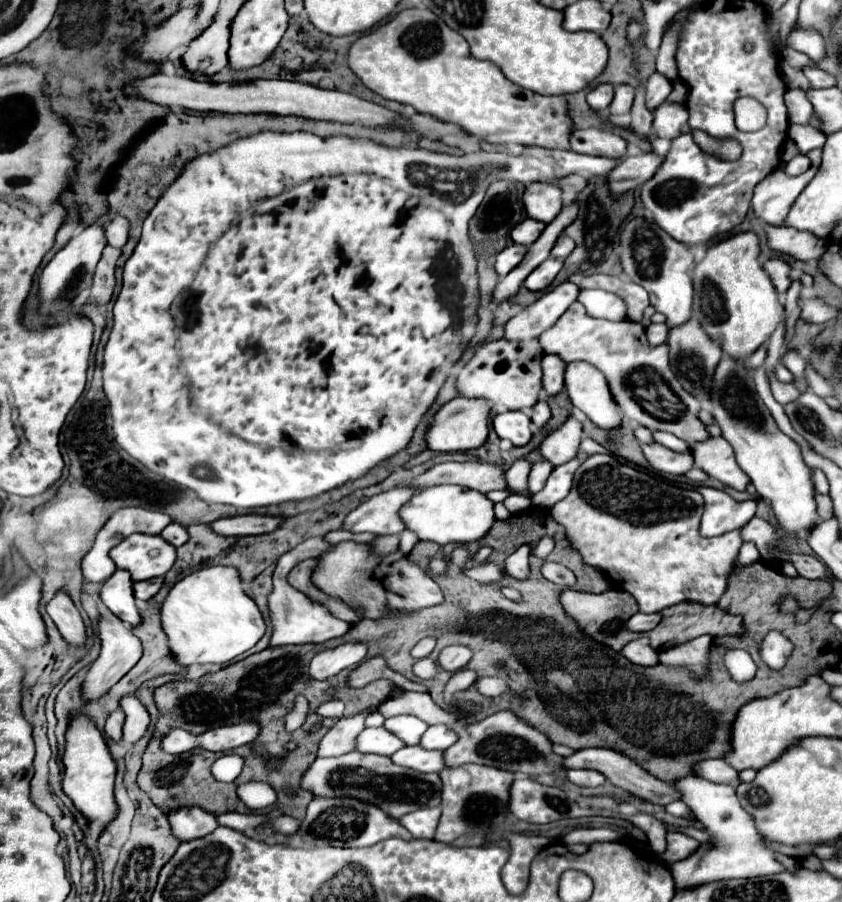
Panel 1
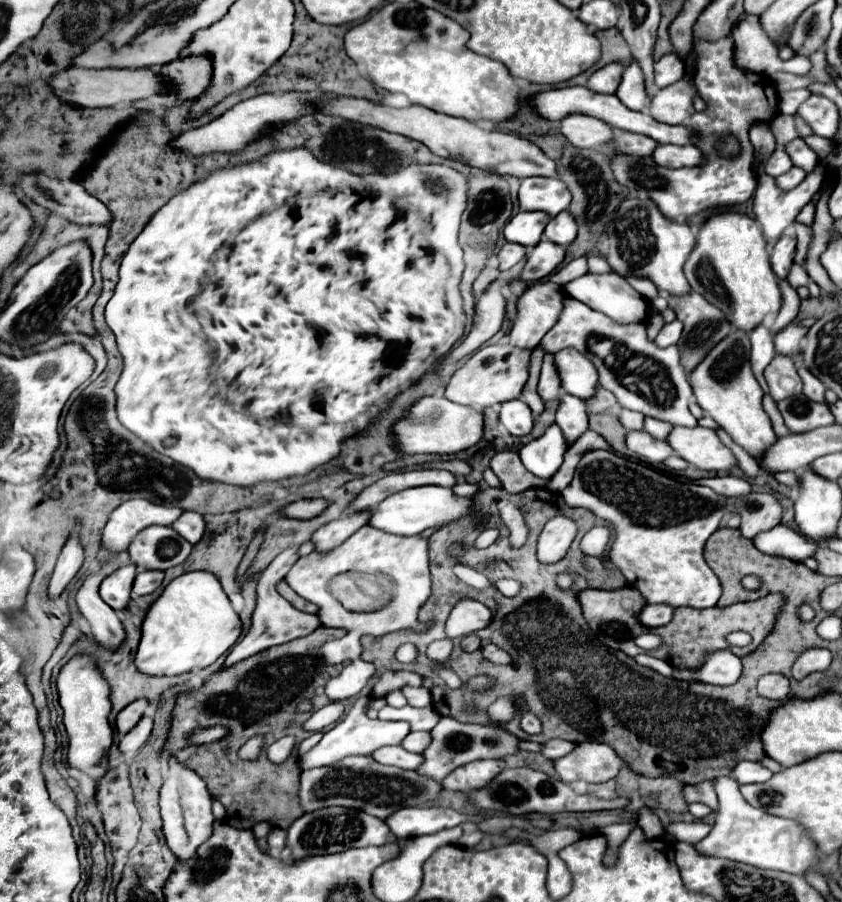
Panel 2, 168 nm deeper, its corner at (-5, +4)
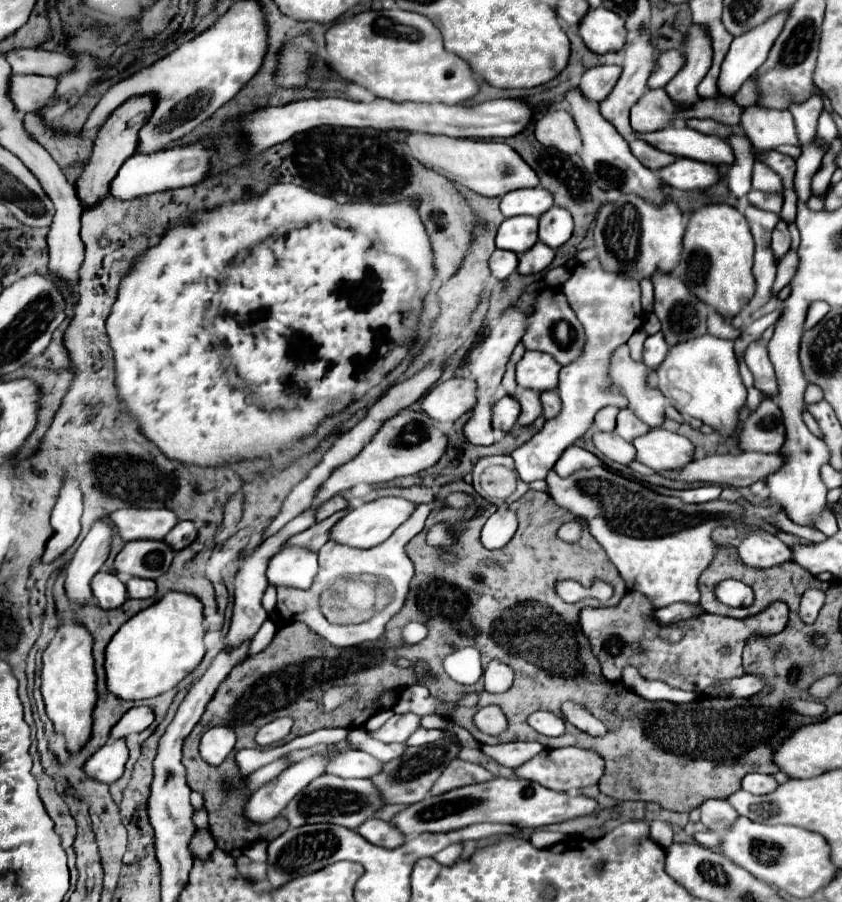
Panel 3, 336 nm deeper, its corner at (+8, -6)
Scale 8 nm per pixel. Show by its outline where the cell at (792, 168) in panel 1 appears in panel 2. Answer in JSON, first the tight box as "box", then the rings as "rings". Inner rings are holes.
{"box":[776,167,806,191],"rings":[[[792,167],[790,173],[784,173],[784,175],[776,177],[776,185],[778,185],[782,191],[790,191],[790,189],[798,187],[798,185],[804,181],[804,177],[806,177],[806,173],[804,173],[802,169]]]}

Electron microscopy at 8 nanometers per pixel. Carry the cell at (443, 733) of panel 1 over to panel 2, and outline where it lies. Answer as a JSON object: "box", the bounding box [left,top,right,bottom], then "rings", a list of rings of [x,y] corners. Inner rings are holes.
{"box":[400,731,430,753],"rings":[[[422,731],[422,733],[408,733],[408,737],[400,743],[406,751],[412,753],[422,753],[428,745],[430,745],[430,733]]]}

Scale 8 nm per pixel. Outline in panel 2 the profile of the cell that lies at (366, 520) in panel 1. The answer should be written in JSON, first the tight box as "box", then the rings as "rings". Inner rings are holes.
{"box":[310,511,370,553],"rings":[[[360,511],[360,513],[346,513],[342,517],[338,517],[336,521],[326,523],[324,527],[316,529],[310,537],[310,541],[314,543],[314,551],[318,553],[328,553],[332,549],[336,549],[338,545],[342,545],[354,531],[358,531],[360,527],[364,527],[368,523],[368,515],[370,511]]]}

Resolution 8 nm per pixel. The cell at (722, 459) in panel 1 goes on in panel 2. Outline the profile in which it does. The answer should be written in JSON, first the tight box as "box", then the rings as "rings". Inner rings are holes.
{"box":[666,427,736,471],"rings":[[[672,427],[666,443],[678,457],[706,471],[726,471],[736,463],[732,451],[718,439],[714,429]]]}

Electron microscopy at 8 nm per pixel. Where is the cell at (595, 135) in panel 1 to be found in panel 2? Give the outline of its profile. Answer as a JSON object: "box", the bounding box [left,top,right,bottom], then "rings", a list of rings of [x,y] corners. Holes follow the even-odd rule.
{"box":[560,113,612,149],"rings":[[[570,113],[560,121],[560,133],[580,149],[594,149],[612,139],[612,129],[608,123],[578,113]]]}

